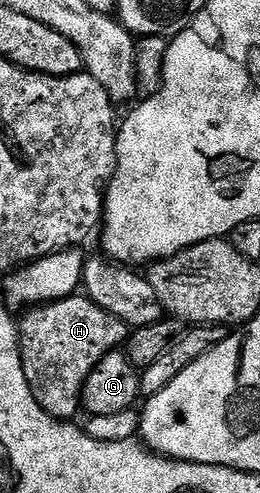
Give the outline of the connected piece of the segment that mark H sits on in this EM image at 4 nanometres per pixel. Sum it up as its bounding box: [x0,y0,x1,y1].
[18,294,129,420]

